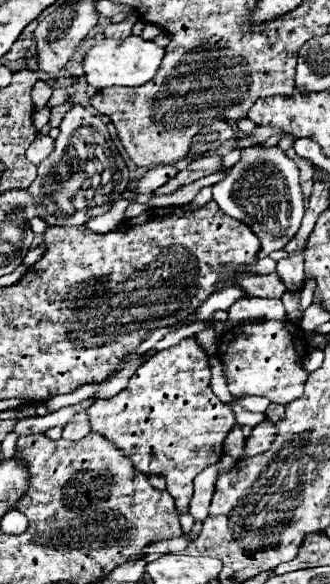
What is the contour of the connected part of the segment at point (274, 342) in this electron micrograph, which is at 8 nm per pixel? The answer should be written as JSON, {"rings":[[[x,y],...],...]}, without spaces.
{"rings":[[[283,320],[249,322],[229,328],[219,338],[219,358],[225,366],[225,378],[233,396],[265,396],[271,402],[287,406],[301,396],[309,372],[303,368],[303,344]]]}

